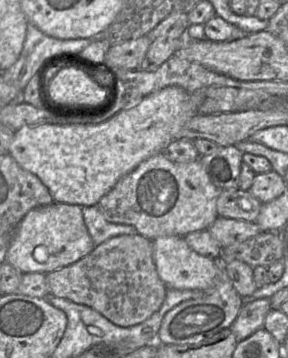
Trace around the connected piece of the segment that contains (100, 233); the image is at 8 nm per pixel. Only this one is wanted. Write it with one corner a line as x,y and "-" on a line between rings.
97,205
83,206
82,212
84,222
95,246
118,235
138,233
132,225
107,221

